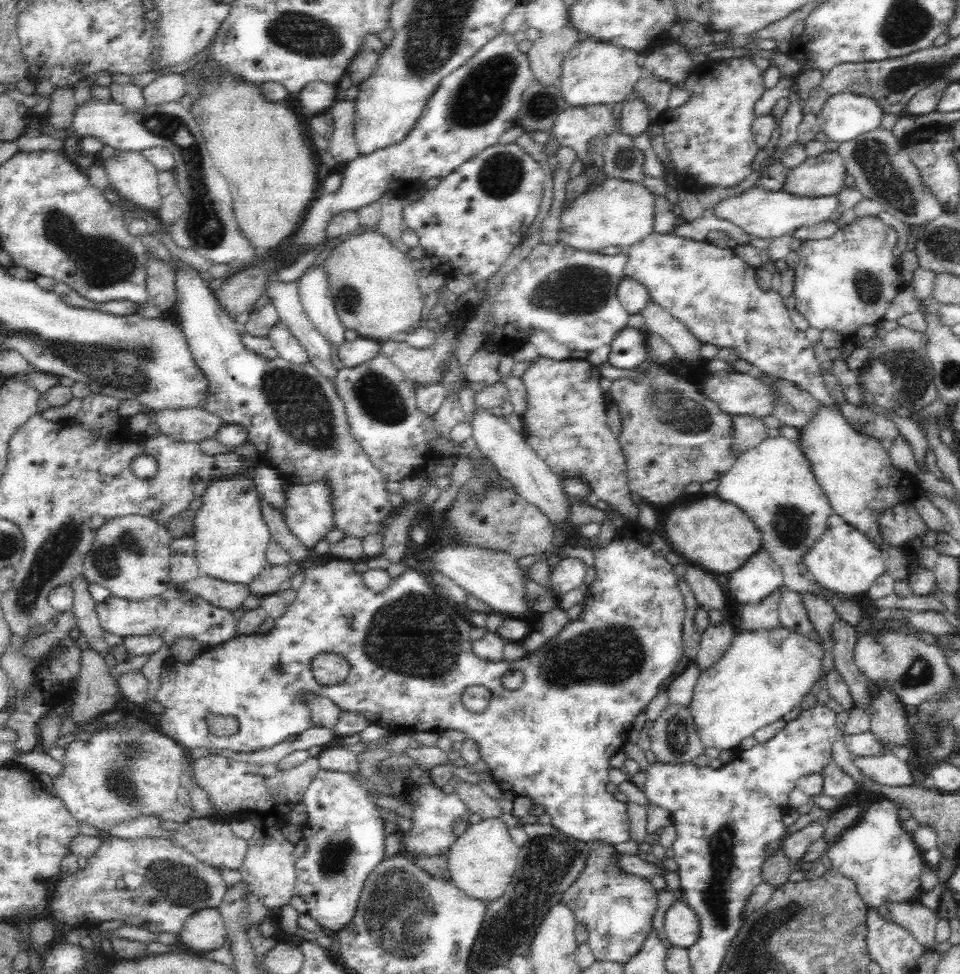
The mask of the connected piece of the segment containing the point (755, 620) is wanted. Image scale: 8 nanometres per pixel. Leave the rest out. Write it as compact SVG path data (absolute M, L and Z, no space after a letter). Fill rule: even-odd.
M779 587L760 602L742 606L742 614L740 614L742 628L744 630L776 628L779 624L779 604L785 591L785 588Z

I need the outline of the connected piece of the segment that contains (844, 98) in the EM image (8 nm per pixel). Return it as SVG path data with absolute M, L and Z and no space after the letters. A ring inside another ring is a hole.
M846 92L829 96L817 121L829 140L841 143L875 131L884 114L876 100Z

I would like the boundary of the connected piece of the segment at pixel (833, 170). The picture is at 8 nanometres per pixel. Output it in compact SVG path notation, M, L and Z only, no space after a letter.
M824 151L792 168L783 190L798 196L837 195L846 187L847 171L837 151Z

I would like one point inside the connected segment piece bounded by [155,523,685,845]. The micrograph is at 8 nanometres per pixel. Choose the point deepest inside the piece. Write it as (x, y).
(409, 652)

